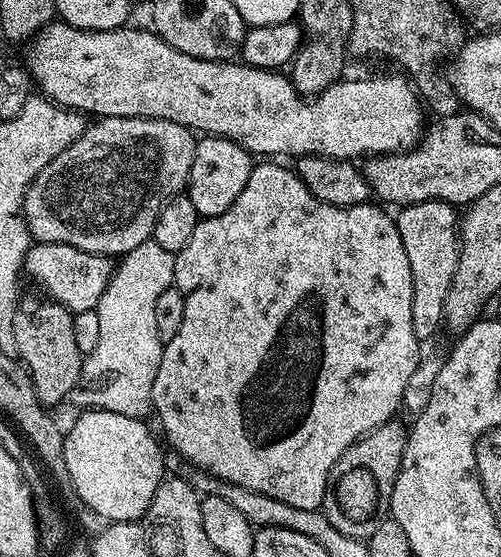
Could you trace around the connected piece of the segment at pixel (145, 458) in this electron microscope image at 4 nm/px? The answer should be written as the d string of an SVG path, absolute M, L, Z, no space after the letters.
M107 410L81 411L82 415L65 431L64 460L67 461L68 475L78 493L78 502L95 510L107 523L131 522L140 517L152 504L156 488L164 481L162 474L162 450L154 434L143 419L124 416L120 412Z

